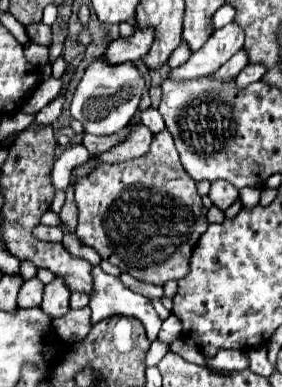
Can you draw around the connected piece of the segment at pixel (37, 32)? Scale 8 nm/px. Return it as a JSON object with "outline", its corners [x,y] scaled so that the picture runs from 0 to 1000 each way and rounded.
{"outline":[[[152,57],[103,62],[96,67],[96,88],[103,88],[110,109],[124,109],[124,114],[145,114],[145,119],[174,119],[181,114],[181,72],[160,67]]]}

